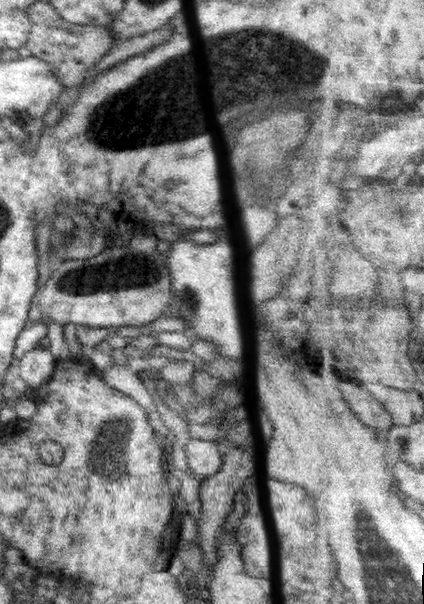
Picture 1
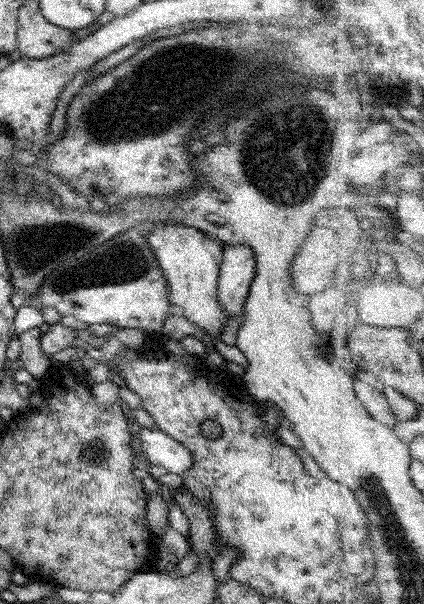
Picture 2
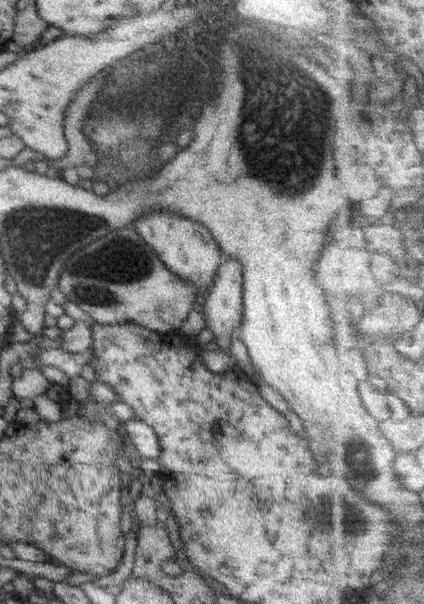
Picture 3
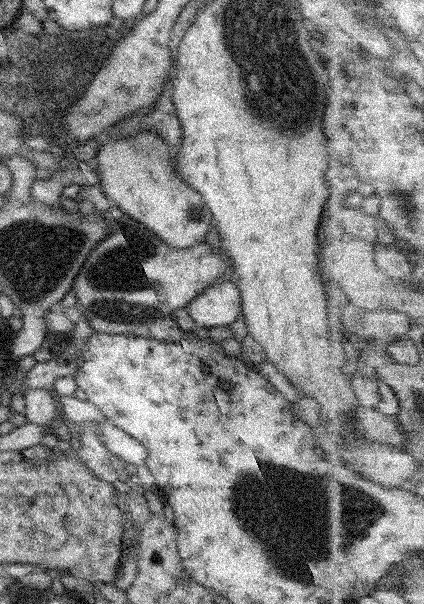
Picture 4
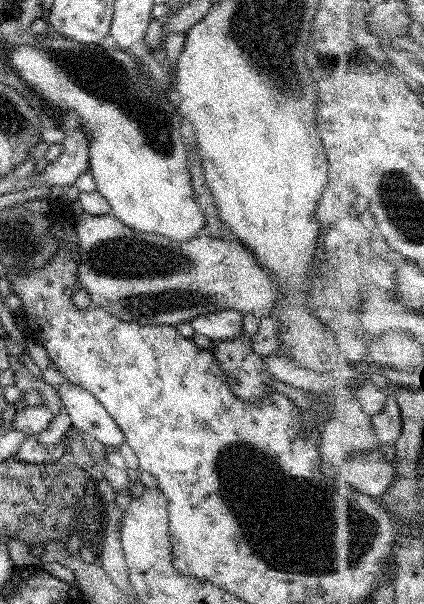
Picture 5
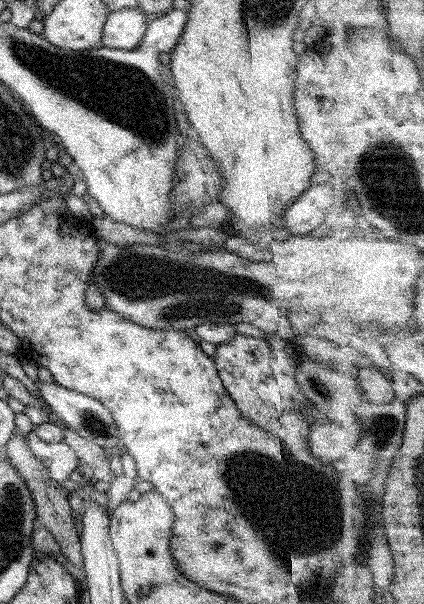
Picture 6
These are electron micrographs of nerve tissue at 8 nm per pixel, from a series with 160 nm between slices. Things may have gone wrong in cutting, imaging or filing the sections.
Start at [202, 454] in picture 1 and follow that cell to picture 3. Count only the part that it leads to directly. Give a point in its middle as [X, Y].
[144, 440]

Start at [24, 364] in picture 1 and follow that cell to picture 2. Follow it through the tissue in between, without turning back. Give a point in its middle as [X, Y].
[33, 361]

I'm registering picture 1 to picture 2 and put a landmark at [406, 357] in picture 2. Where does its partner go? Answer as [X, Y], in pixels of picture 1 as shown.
[396, 356]

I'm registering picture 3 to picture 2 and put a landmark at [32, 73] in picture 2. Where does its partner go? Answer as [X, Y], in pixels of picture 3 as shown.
[26, 68]

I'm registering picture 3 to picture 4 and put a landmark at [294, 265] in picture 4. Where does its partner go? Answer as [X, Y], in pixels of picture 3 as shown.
[300, 277]

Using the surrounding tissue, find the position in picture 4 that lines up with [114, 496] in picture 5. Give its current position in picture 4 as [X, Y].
[121, 508]

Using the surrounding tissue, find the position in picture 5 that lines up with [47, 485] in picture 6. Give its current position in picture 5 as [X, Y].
[37, 475]

